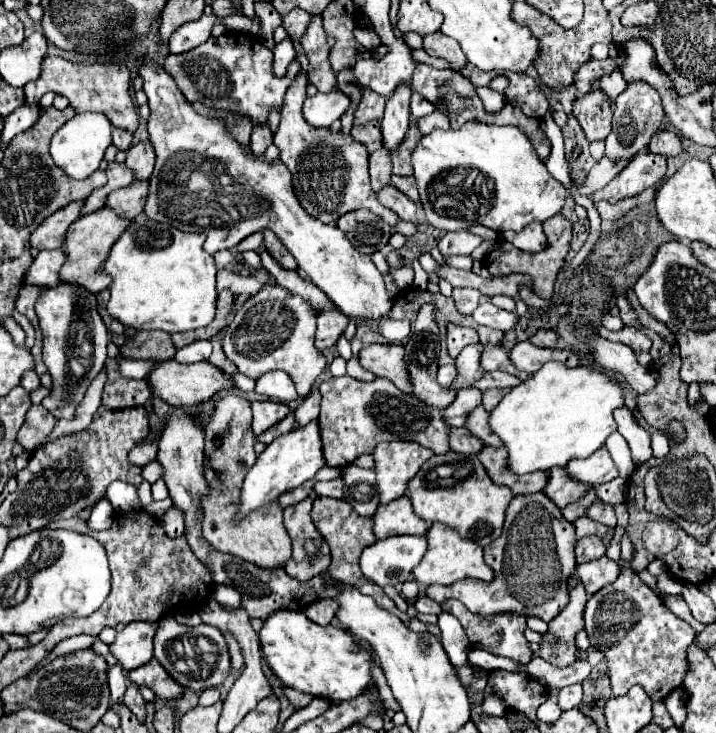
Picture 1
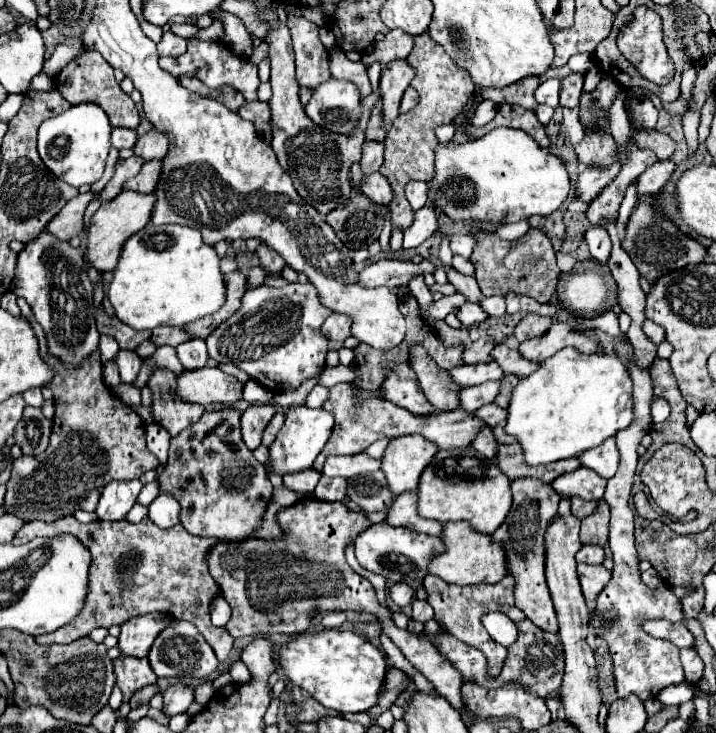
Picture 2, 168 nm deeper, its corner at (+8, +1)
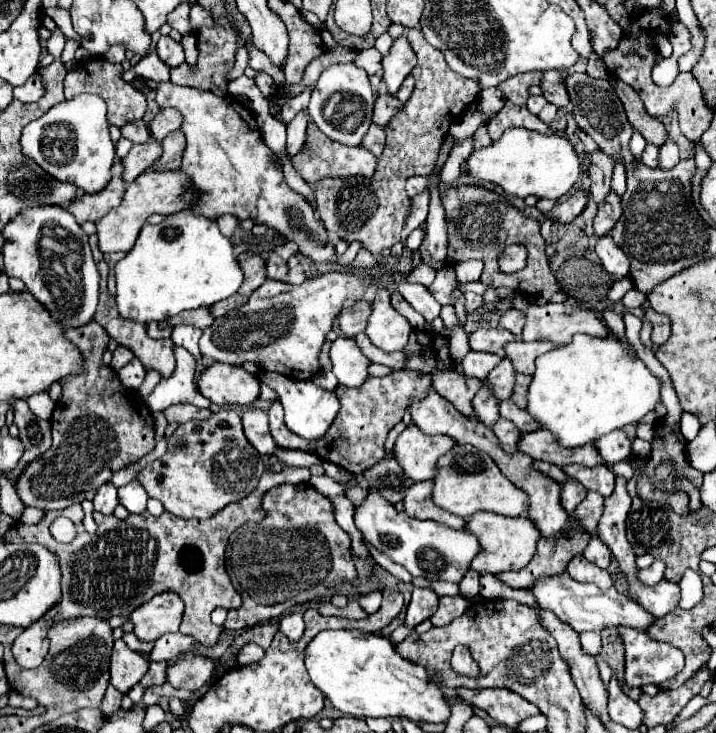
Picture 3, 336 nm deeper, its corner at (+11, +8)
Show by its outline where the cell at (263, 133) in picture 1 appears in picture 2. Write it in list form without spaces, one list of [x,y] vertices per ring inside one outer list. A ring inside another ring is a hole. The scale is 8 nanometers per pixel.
[[[245,101],[239,111],[237,111],[243,119],[255,123],[259,135],[263,137],[263,141],[271,141],[271,109],[269,103],[261,103],[261,101]]]

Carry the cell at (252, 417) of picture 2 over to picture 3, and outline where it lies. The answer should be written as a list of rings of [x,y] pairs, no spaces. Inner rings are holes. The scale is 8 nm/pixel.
[[[256,408],[246,410],[242,414],[242,424],[244,424],[244,434],[248,442],[252,442],[260,454],[270,456],[276,450],[276,444],[268,430],[268,416],[264,410],[256,410]]]

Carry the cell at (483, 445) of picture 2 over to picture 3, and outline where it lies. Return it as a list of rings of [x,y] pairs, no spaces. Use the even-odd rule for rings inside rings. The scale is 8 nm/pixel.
[[[500,418],[494,426],[492,426],[492,432],[498,436],[500,440],[500,446],[504,448],[504,452],[516,452],[516,444],[518,444],[518,438],[520,438],[520,432],[516,430],[516,426],[504,418]]]

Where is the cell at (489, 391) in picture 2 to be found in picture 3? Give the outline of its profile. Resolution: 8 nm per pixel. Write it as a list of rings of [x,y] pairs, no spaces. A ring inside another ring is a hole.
[[[504,358],[486,378],[486,384],[488,388],[492,388],[492,394],[498,398],[498,400],[508,400],[510,394],[512,394],[512,388],[514,388],[514,368],[512,368],[512,362],[508,358]]]

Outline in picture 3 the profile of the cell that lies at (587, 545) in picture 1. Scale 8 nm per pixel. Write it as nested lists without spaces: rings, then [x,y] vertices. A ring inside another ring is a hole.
[[[592,536],[592,540],[588,542],[588,548],[584,548],[582,556],[600,568],[608,568],[608,564],[610,564],[610,550],[606,544],[602,544],[602,540],[598,540],[598,536]]]

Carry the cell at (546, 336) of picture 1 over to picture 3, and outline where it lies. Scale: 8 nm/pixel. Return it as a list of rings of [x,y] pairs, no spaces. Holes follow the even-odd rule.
[[[518,308],[508,310],[508,312],[500,318],[500,326],[506,328],[506,330],[510,330],[516,338],[520,338],[524,324],[526,324],[526,316],[524,316],[524,312],[518,310]]]

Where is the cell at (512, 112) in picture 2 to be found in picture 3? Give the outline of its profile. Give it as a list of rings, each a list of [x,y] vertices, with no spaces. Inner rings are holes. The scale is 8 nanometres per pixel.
[[[506,100],[504,108],[486,124],[486,128],[488,128],[488,134],[492,136],[492,140],[498,140],[500,134],[512,126],[522,126],[526,130],[536,130],[540,134],[548,132],[548,126],[536,114],[532,114],[526,106],[516,106]]]

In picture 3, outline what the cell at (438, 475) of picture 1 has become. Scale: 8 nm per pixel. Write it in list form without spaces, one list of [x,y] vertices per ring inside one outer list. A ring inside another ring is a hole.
[[[454,444],[452,450],[448,450],[444,456],[440,456],[440,460],[436,462],[436,476],[432,478],[434,490],[432,490],[432,500],[438,508],[452,512],[456,516],[462,516],[464,520],[468,520],[474,512],[494,512],[494,514],[502,514],[502,516],[522,516],[528,510],[528,498],[526,494],[516,488],[496,466],[496,462],[464,444]]]

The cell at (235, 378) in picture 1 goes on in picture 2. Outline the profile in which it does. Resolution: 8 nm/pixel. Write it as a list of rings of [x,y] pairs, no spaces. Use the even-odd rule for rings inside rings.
[[[253,379],[249,383],[245,383],[243,389],[243,399],[249,401],[251,405],[259,405],[259,403],[269,403],[273,399],[273,393],[267,391],[265,387],[261,387],[259,383],[255,383]]]

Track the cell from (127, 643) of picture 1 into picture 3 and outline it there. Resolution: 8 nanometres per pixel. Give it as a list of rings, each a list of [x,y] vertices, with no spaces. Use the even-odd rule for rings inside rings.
[[[164,592],[136,608],[130,614],[130,622],[134,624],[134,634],[138,640],[154,642],[166,632],[178,632],[182,612],[182,600],[172,592]]]

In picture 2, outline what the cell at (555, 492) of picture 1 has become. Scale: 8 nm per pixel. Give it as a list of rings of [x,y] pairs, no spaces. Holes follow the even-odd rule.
[[[579,467],[569,475],[561,475],[551,485],[561,497],[579,495],[585,501],[601,501],[607,487],[607,479],[603,479],[601,475],[587,467]]]

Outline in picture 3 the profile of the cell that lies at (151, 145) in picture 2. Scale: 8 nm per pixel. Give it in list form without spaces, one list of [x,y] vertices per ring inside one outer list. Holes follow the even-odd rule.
[[[164,108],[164,110],[160,110],[160,112],[156,114],[156,118],[148,124],[148,128],[150,128],[152,138],[154,138],[156,142],[162,142],[170,132],[178,130],[180,124],[182,124],[180,112],[174,110],[174,108]]]

